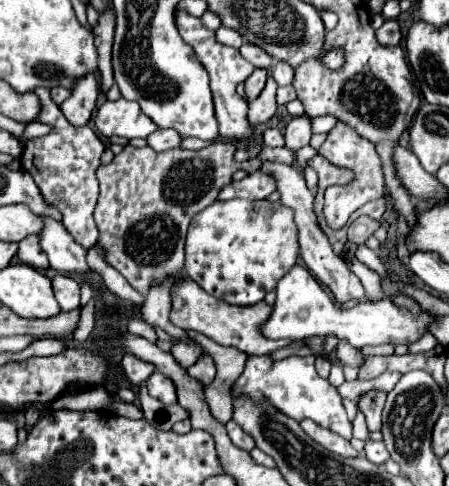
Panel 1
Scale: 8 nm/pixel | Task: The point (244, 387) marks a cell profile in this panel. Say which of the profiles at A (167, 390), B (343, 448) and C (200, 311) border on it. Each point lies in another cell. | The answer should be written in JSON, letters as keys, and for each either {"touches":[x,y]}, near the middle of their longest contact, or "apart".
{"A":"apart","B":{"touches":[325,427]},"C":{"touches":[257,354]}}

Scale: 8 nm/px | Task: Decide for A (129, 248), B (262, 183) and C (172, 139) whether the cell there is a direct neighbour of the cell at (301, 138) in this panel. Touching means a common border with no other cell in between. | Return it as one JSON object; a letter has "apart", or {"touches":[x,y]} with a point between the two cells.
{"A":{"touches":[289,149]},"B":"apart","C":"apart"}

